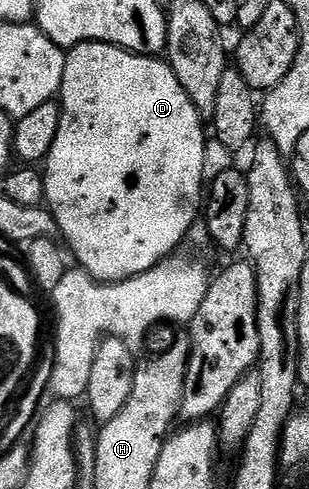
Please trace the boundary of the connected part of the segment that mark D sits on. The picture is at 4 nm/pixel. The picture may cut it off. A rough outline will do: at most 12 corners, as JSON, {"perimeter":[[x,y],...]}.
{"perimeter":[[66,55],[44,202],[123,282],[195,229],[204,118],[170,63]]}

